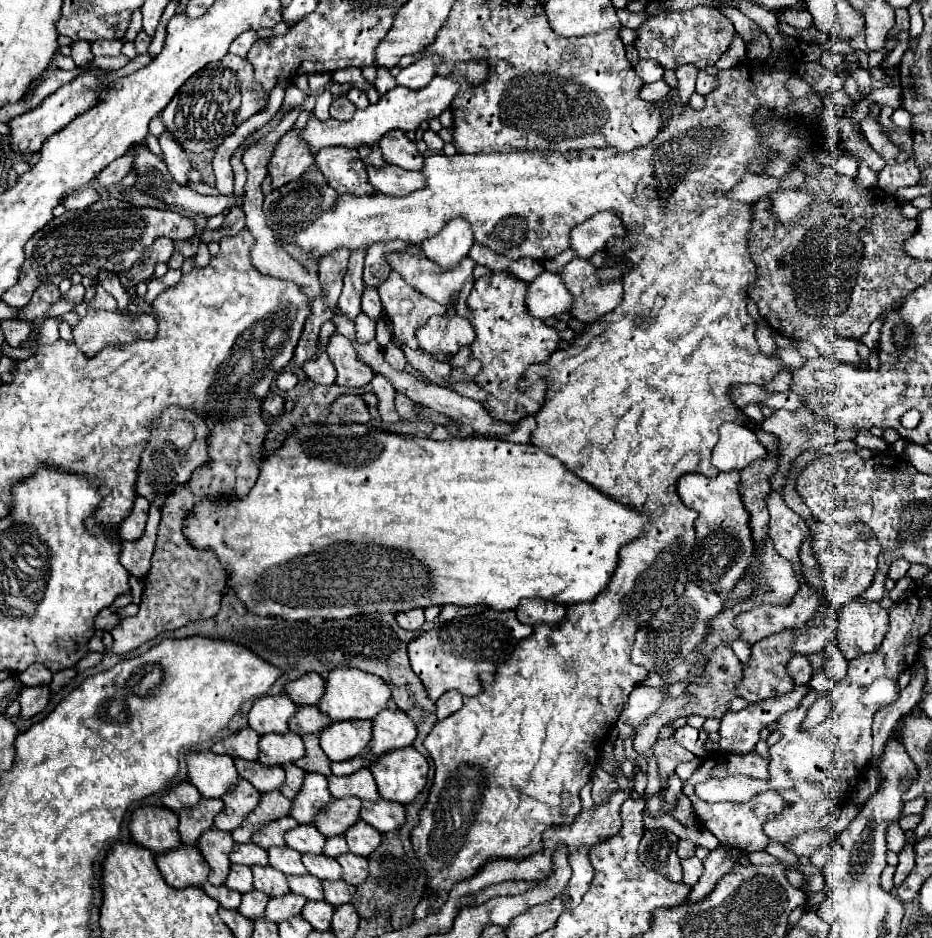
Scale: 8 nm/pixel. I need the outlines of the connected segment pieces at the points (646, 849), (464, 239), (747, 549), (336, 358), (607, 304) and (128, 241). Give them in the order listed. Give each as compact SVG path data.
M646 830L640 848L638 858L644 862L646 868L662 874L670 882L680 884L682 882L682 866L680 858L676 856L678 836L668 830Z
M452 218L436 236L422 242L422 250L442 268L454 268L462 258L468 256L472 244L474 236L470 224L464 218Z
M724 472L712 480L700 474L684 474L676 484L680 500L698 512L698 518L694 522L696 544L692 558L686 558L686 576L706 592L730 592L752 562L754 542L750 536L750 516L742 506L738 482L738 472Z
M332 334L326 352L336 366L336 384L338 386L348 386L348 388L364 388L372 382L374 372L370 366L366 366L362 360L356 358L356 352L342 334Z
M574 258L560 274L564 286L574 296L570 314L580 322L594 322L602 314L612 312L622 300L622 282L600 282L596 268L582 258Z
M116 198L98 200L86 210L66 210L60 218L50 220L48 226L30 238L24 248L26 258L20 266L18 282L2 296L2 300L8 306L24 308L30 302L34 290L44 282L58 286L76 272L90 278L96 278L102 270L120 274L130 270L156 238L166 236L170 240L188 240L196 232L196 224L174 210L136 208Z

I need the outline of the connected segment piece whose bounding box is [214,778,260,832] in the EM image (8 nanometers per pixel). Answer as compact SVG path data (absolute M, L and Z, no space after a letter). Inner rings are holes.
M244 778L238 780L236 788L230 790L228 794L222 796L224 808L222 812L214 818L214 826L226 832L232 832L260 802L260 792L254 790L250 782Z

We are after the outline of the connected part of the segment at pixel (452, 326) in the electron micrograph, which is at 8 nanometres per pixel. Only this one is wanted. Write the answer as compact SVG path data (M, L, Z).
M452 304L446 306L444 316L432 316L424 326L418 328L420 350L434 354L436 350L444 354L454 354L462 346L470 346L476 338L470 322L456 314Z

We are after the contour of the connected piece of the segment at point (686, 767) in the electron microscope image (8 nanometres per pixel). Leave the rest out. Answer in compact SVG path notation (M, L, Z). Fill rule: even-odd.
M695 757L690 762L679 764L676 768L676 773L684 783L691 775L700 767L701 759Z

